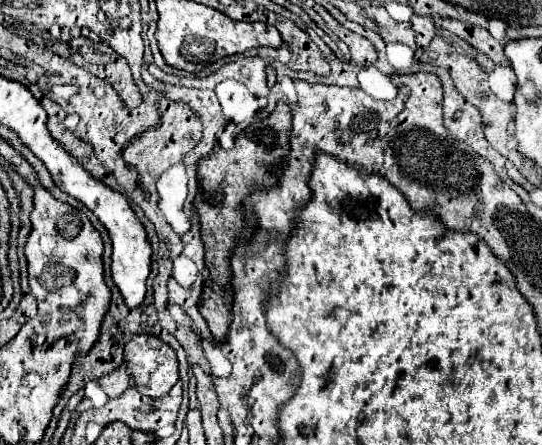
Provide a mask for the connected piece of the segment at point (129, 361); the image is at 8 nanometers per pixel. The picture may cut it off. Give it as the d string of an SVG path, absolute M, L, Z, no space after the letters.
M133 335L127 345L125 345L125 353L123 353L123 361L127 367L127 375L131 377L133 387L141 393L141 395L149 395L153 399L163 397L169 393L169 389L177 383L179 379L179 371L177 371L177 355L175 351L163 343L159 337L155 335Z

